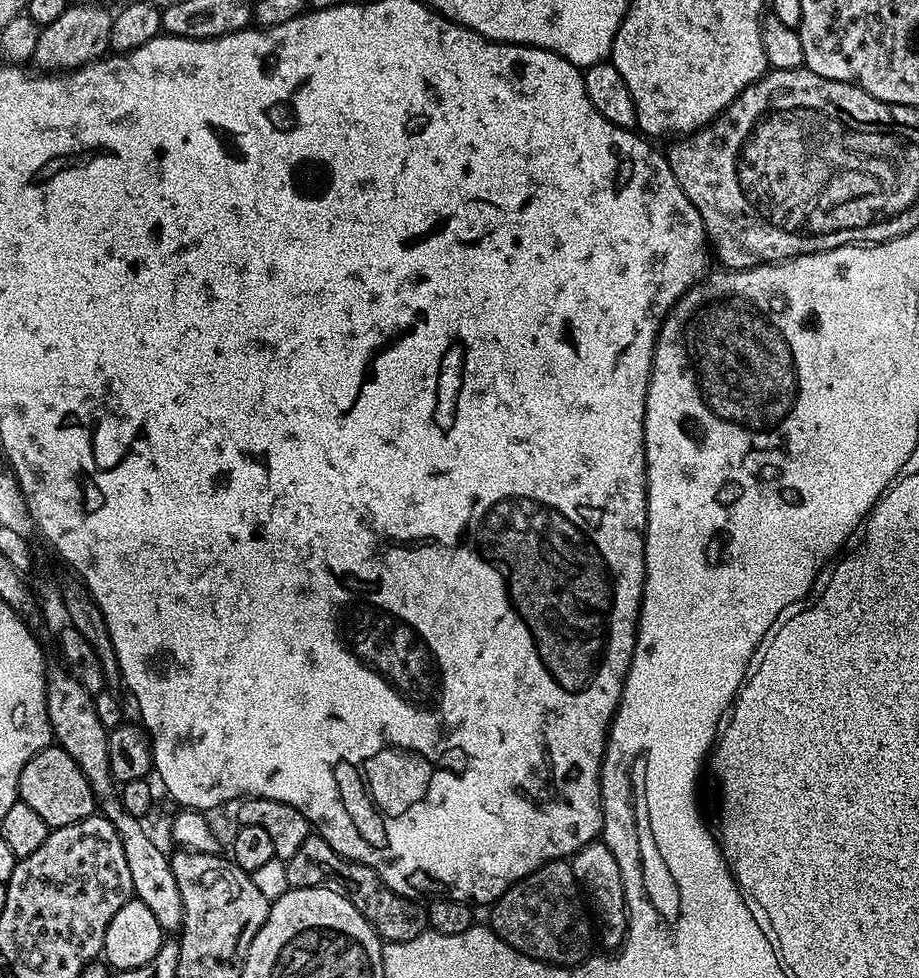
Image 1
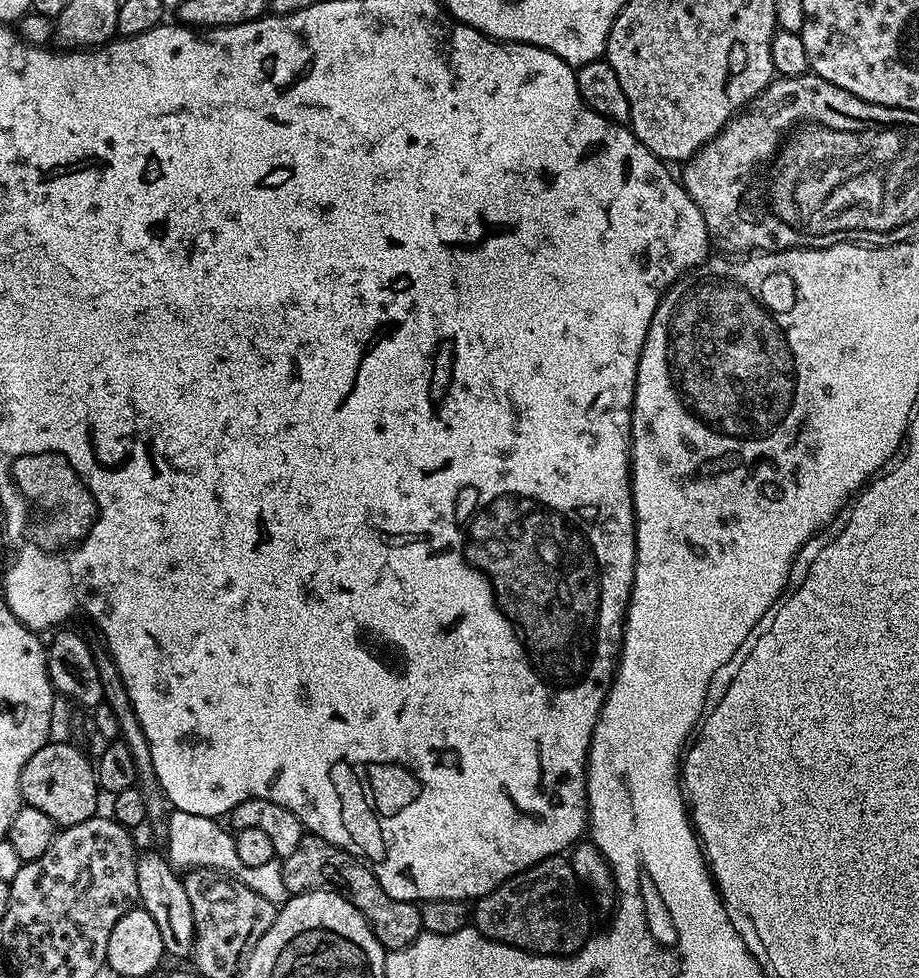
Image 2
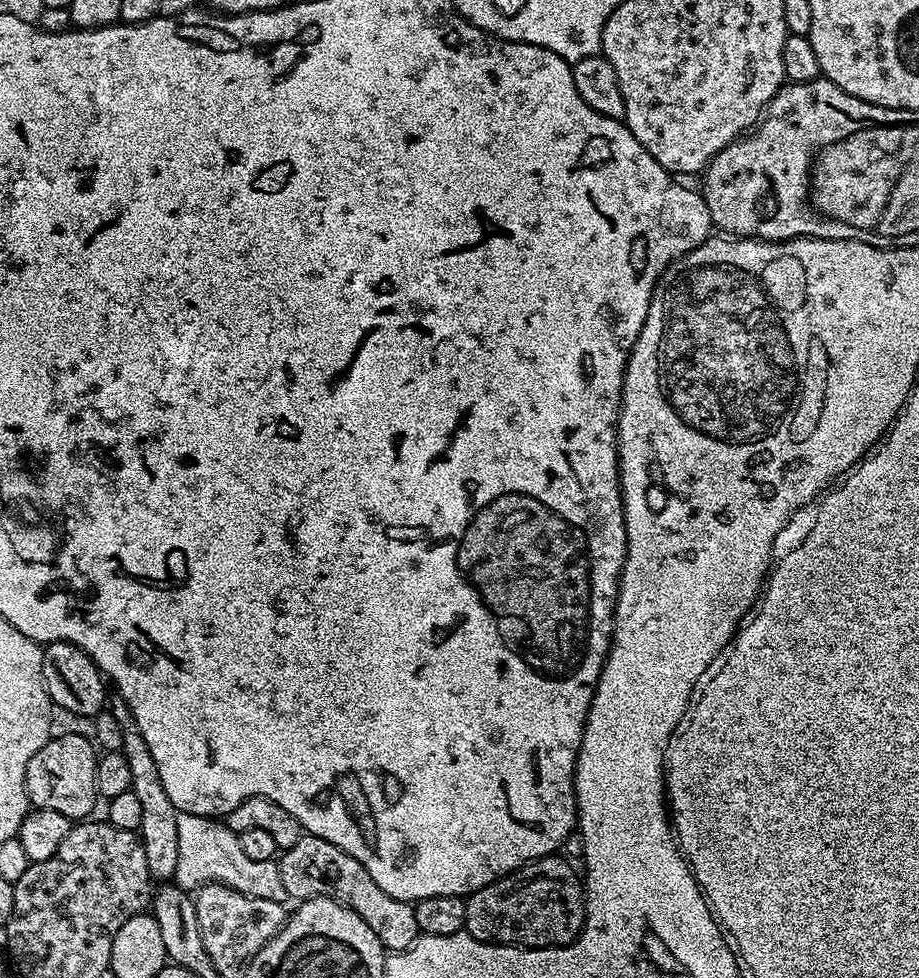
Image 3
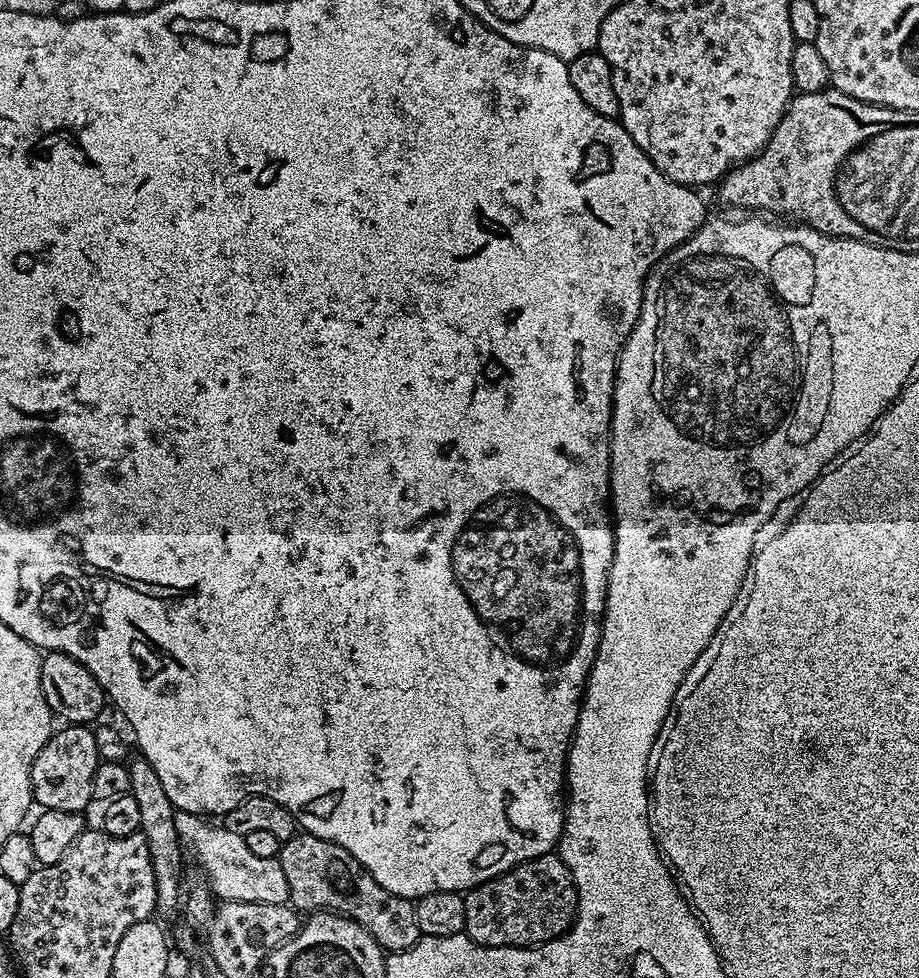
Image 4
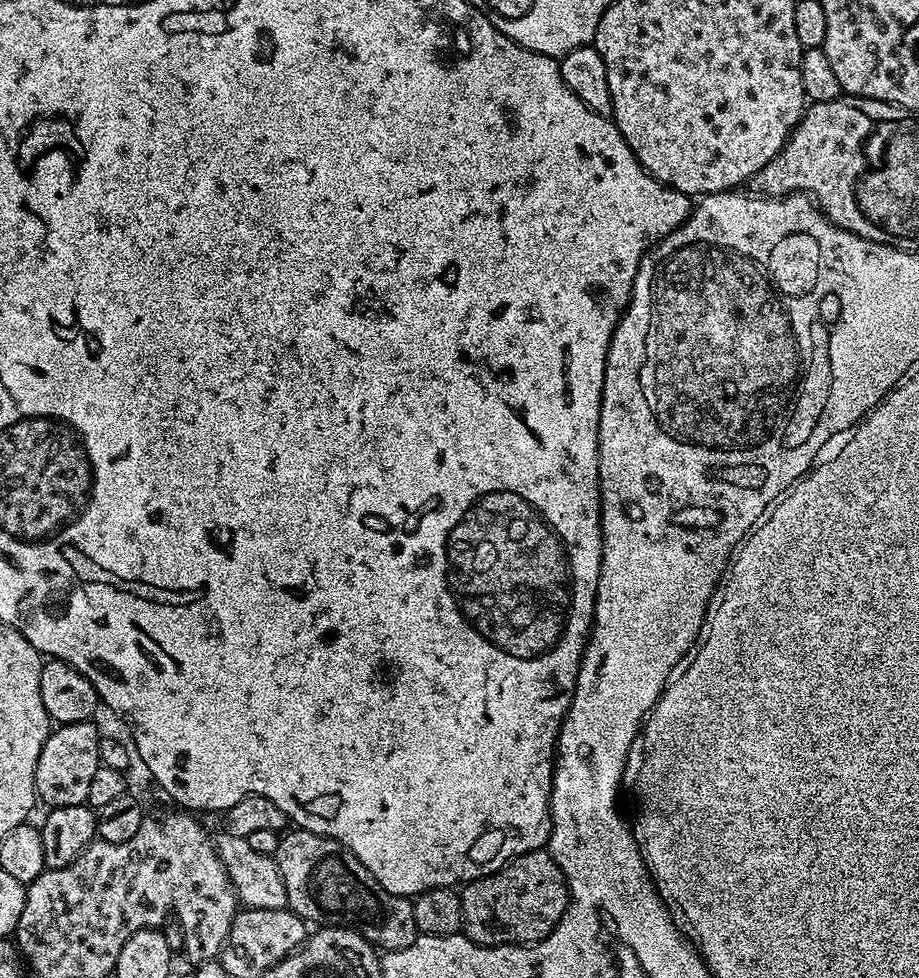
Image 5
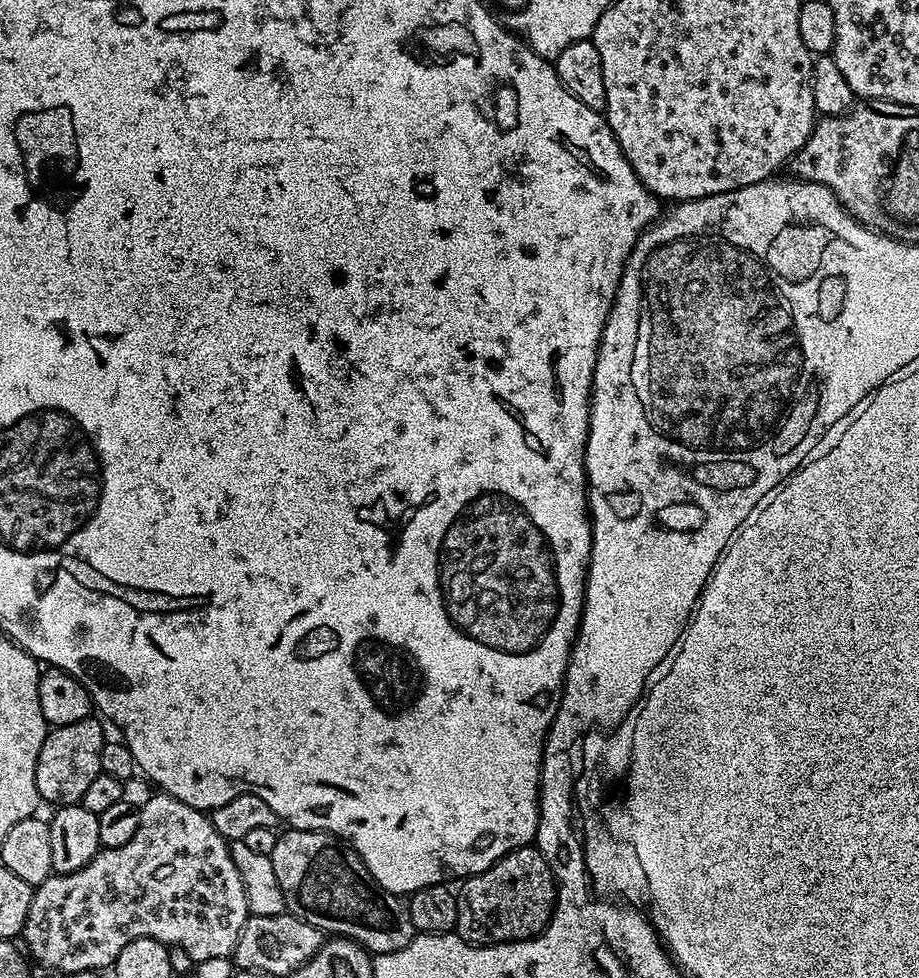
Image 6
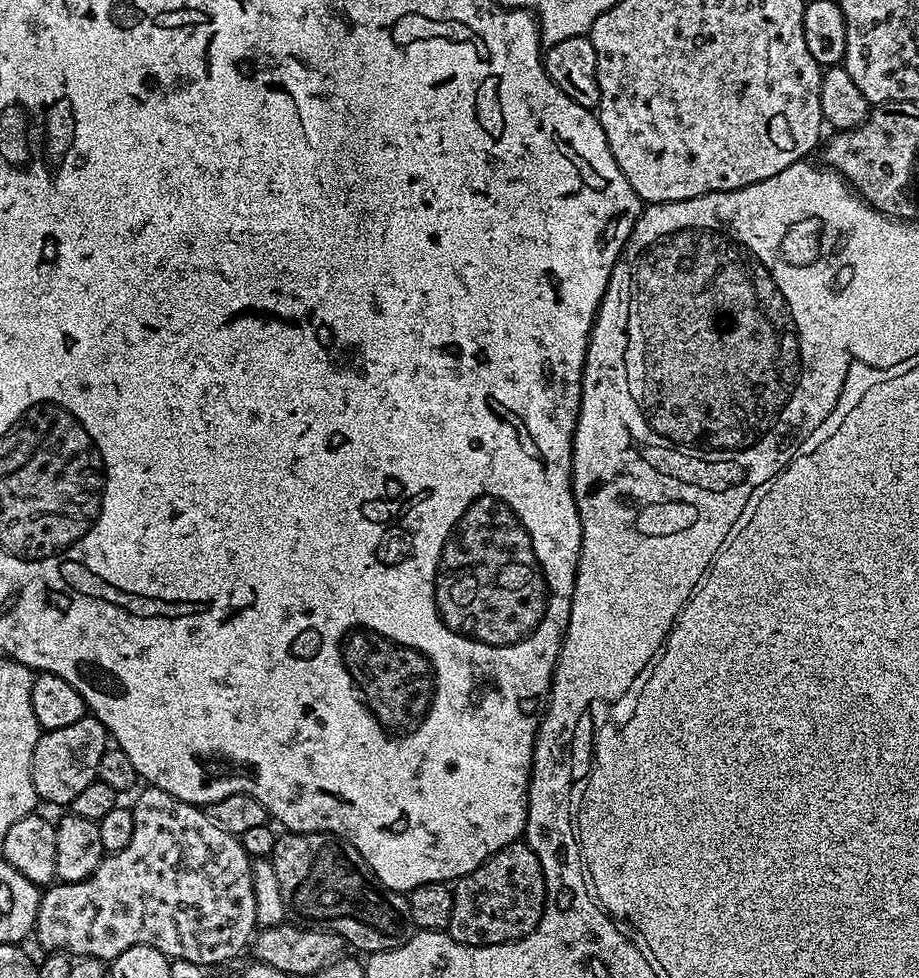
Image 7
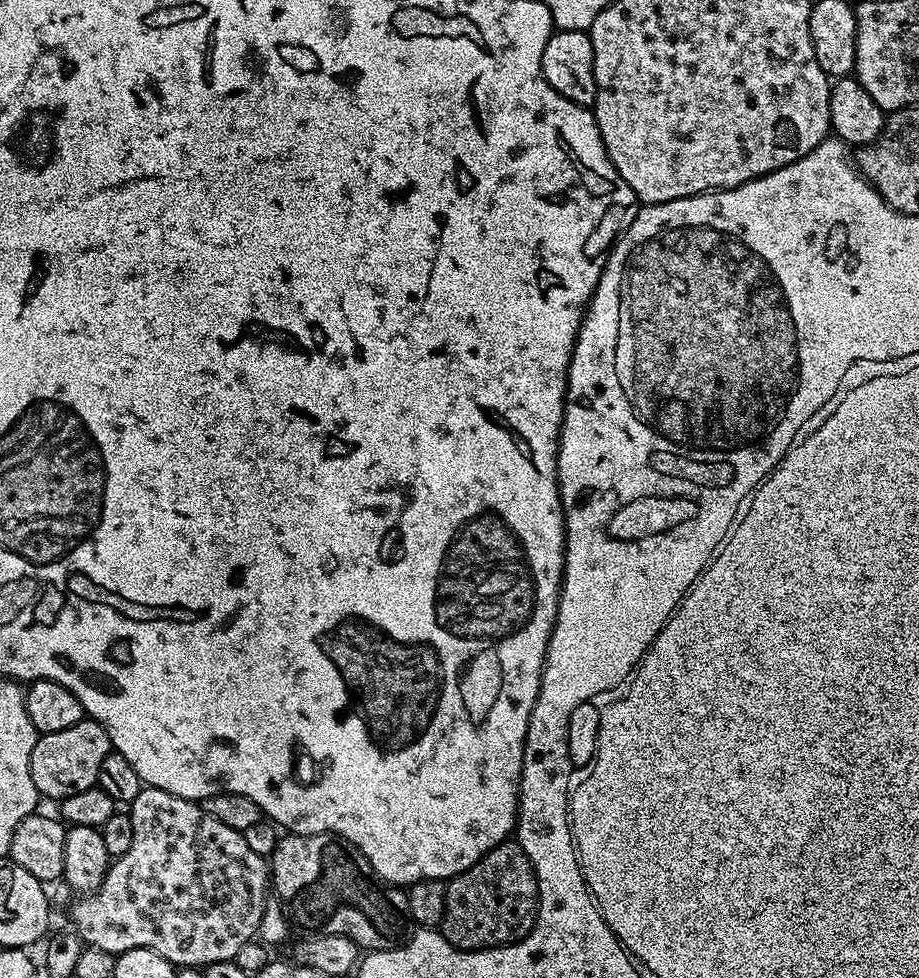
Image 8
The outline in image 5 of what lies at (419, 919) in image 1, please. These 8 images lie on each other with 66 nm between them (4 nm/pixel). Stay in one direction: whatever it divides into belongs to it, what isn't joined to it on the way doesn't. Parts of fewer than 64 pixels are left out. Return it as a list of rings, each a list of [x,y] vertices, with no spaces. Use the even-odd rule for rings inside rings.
[[[288,830],[280,837],[274,859],[286,886],[287,907],[305,922],[353,928],[384,952],[397,952],[416,941],[413,901],[407,896],[390,894],[390,890],[382,887],[378,878],[358,862],[356,855],[337,840],[313,832]]]

